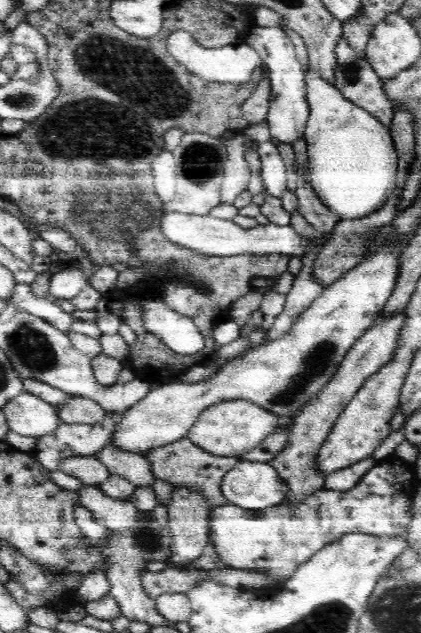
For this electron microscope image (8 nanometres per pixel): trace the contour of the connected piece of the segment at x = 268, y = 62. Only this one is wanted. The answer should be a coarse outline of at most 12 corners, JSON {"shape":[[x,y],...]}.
{"shape":[[255,26],[247,41],[269,70],[266,119],[292,144],[309,119],[306,75],[284,27]]}

